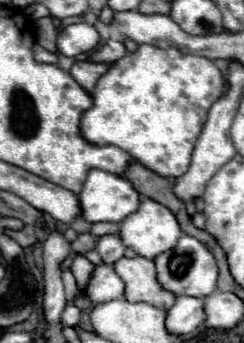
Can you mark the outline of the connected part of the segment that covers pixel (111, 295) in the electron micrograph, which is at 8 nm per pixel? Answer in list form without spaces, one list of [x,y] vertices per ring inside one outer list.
[[[98,264],[90,282],[86,282],[84,296],[92,302],[110,302],[124,298],[124,282],[118,278],[112,266]]]

